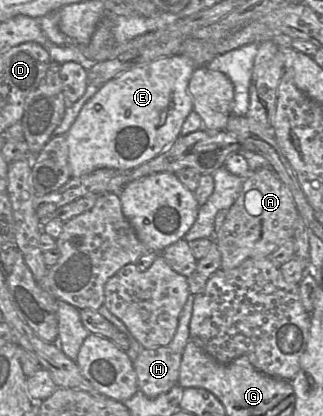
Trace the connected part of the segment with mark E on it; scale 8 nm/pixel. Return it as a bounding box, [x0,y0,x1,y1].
[66,54,196,177]

